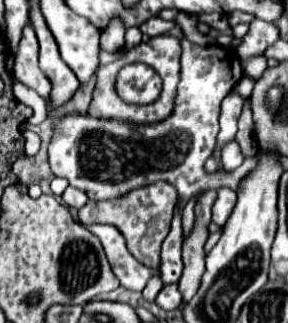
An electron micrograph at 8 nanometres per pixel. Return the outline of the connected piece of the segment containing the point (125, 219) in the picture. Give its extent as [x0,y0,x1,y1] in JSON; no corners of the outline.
[77,181,177,269]

